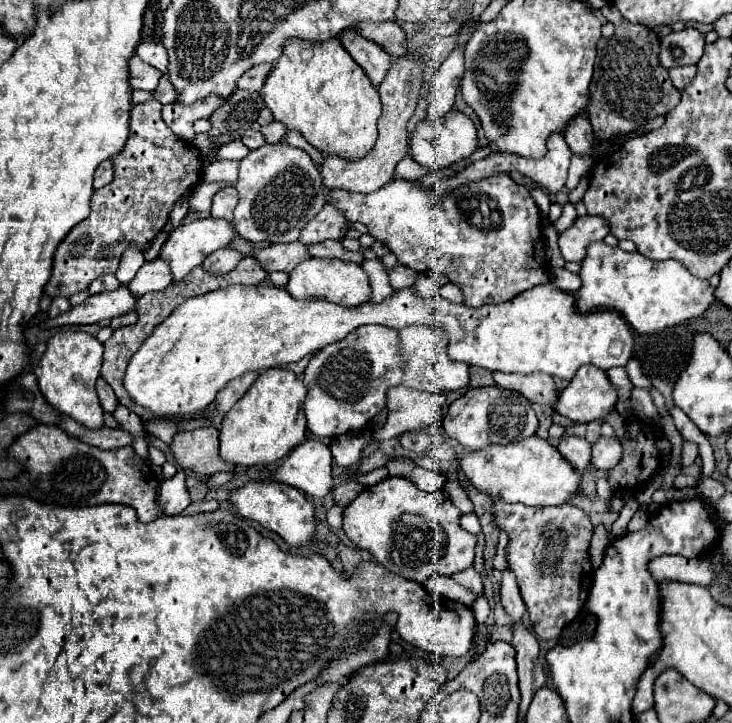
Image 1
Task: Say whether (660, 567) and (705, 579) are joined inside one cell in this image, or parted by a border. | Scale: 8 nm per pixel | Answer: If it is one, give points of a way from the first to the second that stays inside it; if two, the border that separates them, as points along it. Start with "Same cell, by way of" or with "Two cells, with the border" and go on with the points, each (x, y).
Same cell, by way of (682, 572)

